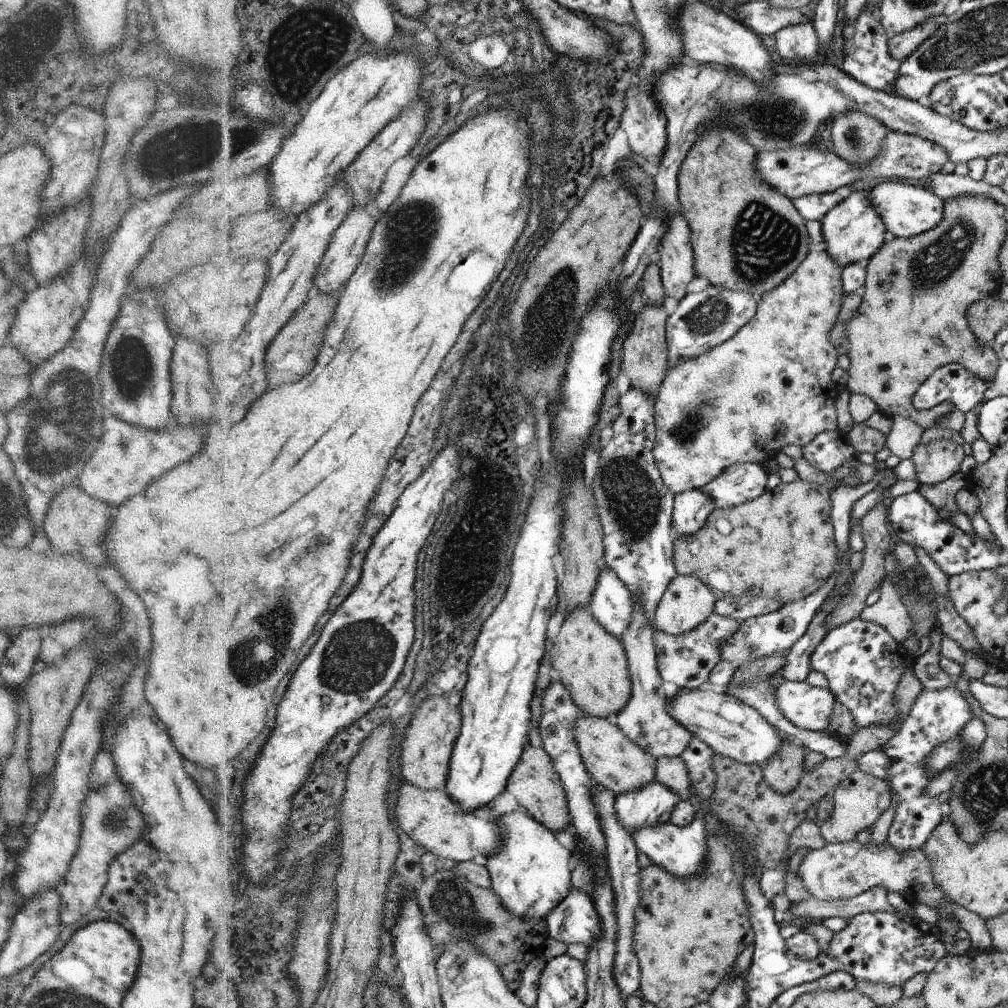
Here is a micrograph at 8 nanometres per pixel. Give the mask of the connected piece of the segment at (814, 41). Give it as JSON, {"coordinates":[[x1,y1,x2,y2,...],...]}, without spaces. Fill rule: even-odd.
{"coordinates":[[808,19,806,22,784,26,775,32,772,40,776,42,774,50,778,51,781,60,788,63,813,62,818,54,818,36]]}

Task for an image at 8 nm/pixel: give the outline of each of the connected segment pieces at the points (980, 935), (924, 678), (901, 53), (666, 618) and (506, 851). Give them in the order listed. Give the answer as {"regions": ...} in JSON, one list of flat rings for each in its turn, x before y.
{"regions":[[[952,901,950,904,944,904,946,906,946,914,960,922,960,928,964,928,970,935,971,944,973,949,990,951,993,948,992,937,986,928,985,920,982,920,980,916,972,914,969,910,966,910,963,906,958,906]],[[936,624,929,634,929,640,932,644,930,650,926,654,915,658,913,665,914,675,922,684,940,689,947,686,956,686,955,680,940,668,942,638,943,633,938,624]],[[928,18,928,21,922,22,922,25,916,26,915,29,908,30,906,33,895,34,890,36,888,41,892,58,903,61,910,56,922,42,930,38,939,27,936,26,935,18]],[[676,576,672,578,664,597,660,598,658,609,654,612,654,624,658,630,674,636,692,632,714,613,717,599,717,594,695,576]],[[520,807,518,810,501,814,498,826,504,836,504,846,498,854,490,854,485,865,490,874,493,890,500,895,503,906,508,908,510,914,524,920,545,919,570,892,570,848,564,848,556,840,552,830,548,830,542,822,532,818]]]}

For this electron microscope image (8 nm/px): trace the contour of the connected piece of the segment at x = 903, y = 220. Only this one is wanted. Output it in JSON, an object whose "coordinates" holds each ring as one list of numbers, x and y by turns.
{"coordinates":[[898,180,883,181,867,192,870,206,882,218,886,235,891,238,910,238,922,234,934,226,938,226,943,218,943,198,938,198,934,192,926,190,926,187,912,186]]}

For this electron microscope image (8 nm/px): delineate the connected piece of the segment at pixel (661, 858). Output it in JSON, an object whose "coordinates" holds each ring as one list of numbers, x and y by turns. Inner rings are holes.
{"coordinates":[[691,777,689,801,692,806,696,807,696,818,690,825,679,827,669,821,664,822,664,824,640,828,638,832,631,835,640,853,646,854,651,862,662,866,664,870,668,870,668,874,672,874,676,878,692,878,692,876,700,874,708,862,707,827,706,822,704,822,704,810,700,806,700,800,694,794]]}

